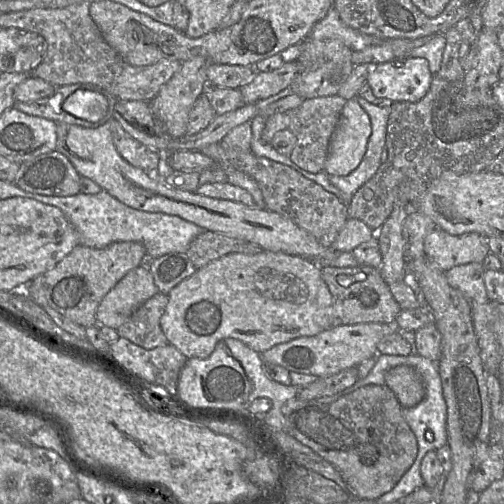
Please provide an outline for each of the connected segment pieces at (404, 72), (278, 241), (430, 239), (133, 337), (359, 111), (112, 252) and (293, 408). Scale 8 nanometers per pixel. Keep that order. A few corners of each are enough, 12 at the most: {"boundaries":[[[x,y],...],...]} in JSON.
{"boundaries":[[[425,58],[373,66],[377,98],[416,103],[433,77]],[[56,122],[56,150],[134,209],[263,250],[329,249],[277,212],[175,189],[117,152],[109,123]],[[439,227],[424,239],[425,256],[443,271],[490,253],[486,237]],[[156,293],[116,331],[153,349],[169,343],[160,326],[168,294]],[[346,102],[324,172],[346,176],[361,163],[371,122]],[[140,242],[78,245],[24,293],[84,328],[146,263]],[[386,385],[289,399],[285,431],[376,500],[417,439]]]}

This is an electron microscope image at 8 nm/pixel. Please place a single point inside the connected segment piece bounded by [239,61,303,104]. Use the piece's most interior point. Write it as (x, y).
(265, 84)

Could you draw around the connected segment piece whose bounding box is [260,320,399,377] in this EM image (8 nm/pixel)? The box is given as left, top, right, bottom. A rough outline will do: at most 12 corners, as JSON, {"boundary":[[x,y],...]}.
{"boundary":[[392,323],[339,325],[260,354],[328,377],[379,354]]}

